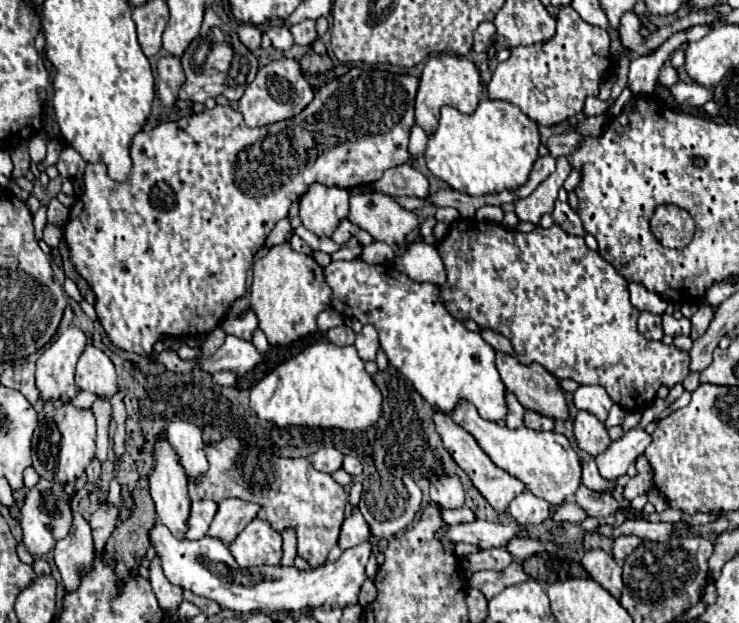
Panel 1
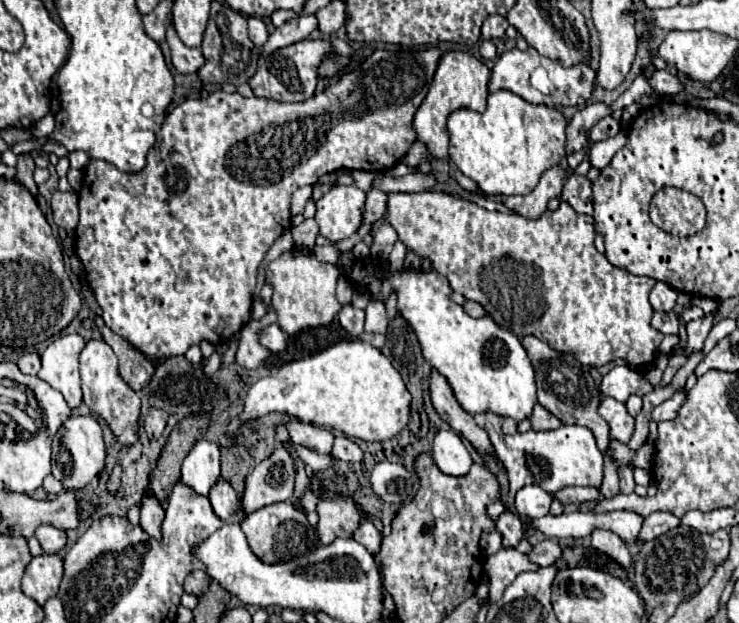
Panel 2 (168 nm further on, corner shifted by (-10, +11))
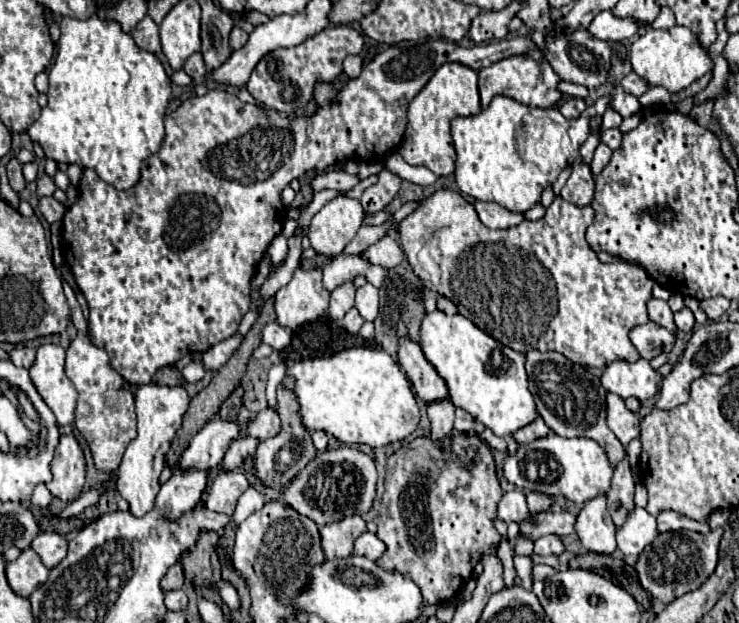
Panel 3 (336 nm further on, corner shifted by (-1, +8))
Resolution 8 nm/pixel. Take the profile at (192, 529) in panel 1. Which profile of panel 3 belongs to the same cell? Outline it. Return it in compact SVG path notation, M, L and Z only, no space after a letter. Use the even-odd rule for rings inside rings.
M220 471L206 495L204 507L216 513L232 515L240 495L246 489L248 489L248 481L240 471Z

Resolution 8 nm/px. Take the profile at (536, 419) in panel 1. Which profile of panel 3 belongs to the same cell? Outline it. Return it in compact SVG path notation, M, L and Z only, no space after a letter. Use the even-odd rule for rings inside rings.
M538 417L538 419L534 419L534 423L518 429L518 431L514 433L514 439L518 441L518 445L526 445L526 443L530 443L530 441L534 441L534 439L546 437L548 431L550 431L550 429L548 429L546 423L542 421L542 417Z

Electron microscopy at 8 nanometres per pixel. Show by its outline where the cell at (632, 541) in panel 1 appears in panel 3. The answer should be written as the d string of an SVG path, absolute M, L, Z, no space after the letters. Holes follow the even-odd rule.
M662 511L656 517L658 523L658 533L666 533L666 531L680 531L680 529L688 529L688 531L698 531L698 533L708 533L708 523L706 521L694 521L688 519L680 513L674 511Z

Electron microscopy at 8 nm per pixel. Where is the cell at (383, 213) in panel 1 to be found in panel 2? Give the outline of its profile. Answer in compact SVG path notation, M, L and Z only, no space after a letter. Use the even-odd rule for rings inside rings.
M435 190L389 194L387 212L389 224L407 248L421 258L429 258L431 266L449 280L451 290L463 294L467 300L479 302L503 330L509 330L517 338L531 334L543 342L547 340L551 348L573 354L585 366L603 366L617 358L625 358L637 366L655 362L663 334L655 332L649 324L653 316L649 292L657 280L621 270L599 254L593 246L593 216L577 214L567 202L561 202L555 212L547 210L541 218L527 220L515 214L485 210L475 202Z

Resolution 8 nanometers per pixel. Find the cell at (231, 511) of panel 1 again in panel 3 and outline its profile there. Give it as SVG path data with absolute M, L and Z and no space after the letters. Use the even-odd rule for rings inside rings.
M288 377L278 387L278 413L282 417L284 431L272 439L262 441L256 449L256 455L254 455L254 469L256 469L254 475L258 477L258 481L262 485L272 487L272 489L280 489L280 487L284 487L284 483L290 483L290 479L294 479L294 475L298 475L298 471L302 471L302 467L306 467L306 463L316 453L312 439L310 439L310 433L300 423L298 403L296 403L296 397L292 393L292 379L288 379Z

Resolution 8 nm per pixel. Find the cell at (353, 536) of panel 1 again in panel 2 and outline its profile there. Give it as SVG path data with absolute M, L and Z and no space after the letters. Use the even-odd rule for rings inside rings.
M363 522L363 524L355 530L353 538L355 538L359 544L363 544L371 554L379 554L381 534L379 534L379 530L377 530L371 522Z

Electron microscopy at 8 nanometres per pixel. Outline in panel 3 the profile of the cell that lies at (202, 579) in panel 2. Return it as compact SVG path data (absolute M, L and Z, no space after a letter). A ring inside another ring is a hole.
M176 563L174 567L168 569L166 577L162 579L162 589L164 591L174 591L174 589L182 589L184 585L184 573L182 573L182 565Z

